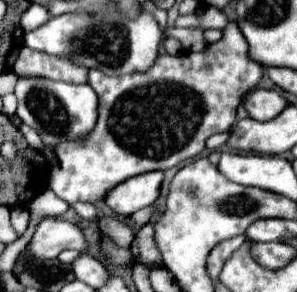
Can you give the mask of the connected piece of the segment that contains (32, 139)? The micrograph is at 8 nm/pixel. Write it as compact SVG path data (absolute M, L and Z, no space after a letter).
M21 124L19 126L19 130L21 130L21 134L25 136L25 140L27 140L27 144L31 146L31 148L35 148L35 150L41 150L45 144L43 144L43 140L41 140L41 136L35 132L35 130L31 130L31 126L27 126L27 124Z

